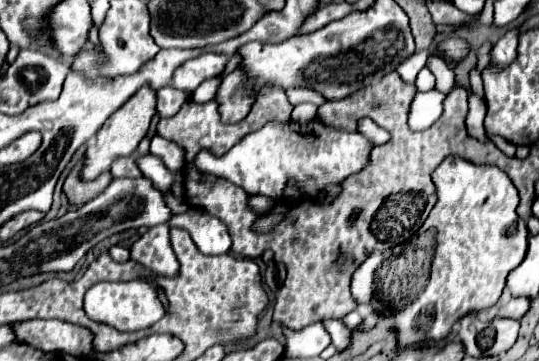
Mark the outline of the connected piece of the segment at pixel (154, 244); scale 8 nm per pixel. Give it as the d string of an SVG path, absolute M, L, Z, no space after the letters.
M169 225L147 229L147 233L131 245L130 258L159 277L173 279L179 275L179 261L169 243Z

